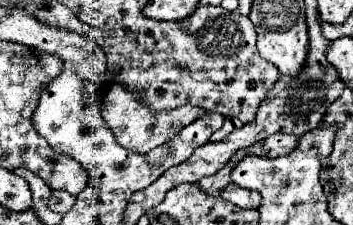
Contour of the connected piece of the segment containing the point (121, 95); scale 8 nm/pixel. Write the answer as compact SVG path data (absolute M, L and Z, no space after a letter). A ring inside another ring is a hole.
M114 84L110 86L108 94L106 94L106 100L104 100L104 106L102 106L102 116L108 124L108 128L114 132L116 140L132 150L132 152L138 152L138 154L146 154L150 152L152 148L160 146L160 144L166 144L172 136L176 136L184 126L188 126L190 122L198 120L206 110L202 108L196 108L192 104L186 104L186 106L178 106L174 110L162 110L162 112L154 112L150 110L148 106L144 106L136 94L128 88L124 88L122 84Z

